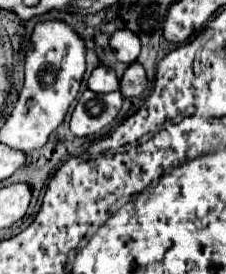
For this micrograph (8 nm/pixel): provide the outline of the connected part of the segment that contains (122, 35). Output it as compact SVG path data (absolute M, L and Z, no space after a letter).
M118 29L110 37L110 47L112 47L118 61L130 65L136 61L138 53L140 53L140 39L130 29Z

